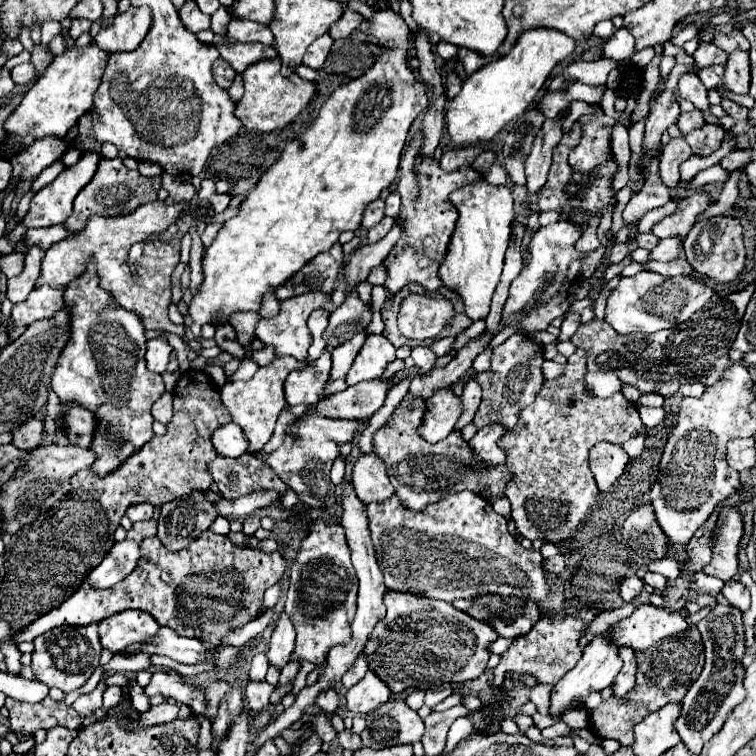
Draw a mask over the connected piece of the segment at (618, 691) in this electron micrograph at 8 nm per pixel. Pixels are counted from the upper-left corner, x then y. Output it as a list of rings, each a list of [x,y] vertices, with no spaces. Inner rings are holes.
[[[629,647],[627,649],[621,649],[619,651],[619,657],[623,659],[623,667],[621,667],[621,671],[619,671],[619,675],[615,677],[615,681],[613,681],[613,695],[615,697],[625,697],[631,689],[633,689],[633,685],[635,685],[635,671],[637,671],[637,661],[635,661],[635,655],[633,655],[635,651],[629,651]]]

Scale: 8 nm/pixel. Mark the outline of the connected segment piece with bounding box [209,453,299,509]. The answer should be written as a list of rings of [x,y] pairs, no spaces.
[[[243,453],[241,457],[235,457],[235,459],[219,455],[209,465],[209,473],[217,483],[223,499],[231,501],[255,491],[273,489],[279,493],[279,505],[283,509],[291,509],[299,503],[297,493],[289,491],[289,487],[281,483],[281,479],[275,475],[271,467],[265,467],[265,463],[257,461],[249,453]]]

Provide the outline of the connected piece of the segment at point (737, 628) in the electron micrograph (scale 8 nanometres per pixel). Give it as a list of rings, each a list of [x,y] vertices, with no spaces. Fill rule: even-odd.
[[[715,605],[711,609],[711,613],[697,623],[697,629],[703,635],[703,643],[705,643],[705,667],[703,667],[699,679],[689,687],[687,695],[683,697],[681,713],[675,723],[675,731],[681,735],[681,741],[693,753],[701,751],[701,747],[723,727],[725,715],[729,715],[729,711],[733,711],[733,707],[737,703],[741,703],[741,699],[745,699],[745,687],[741,687],[741,675],[745,675],[745,669],[741,667],[741,659],[745,655],[745,631],[741,627],[741,611],[733,609],[733,607]]]

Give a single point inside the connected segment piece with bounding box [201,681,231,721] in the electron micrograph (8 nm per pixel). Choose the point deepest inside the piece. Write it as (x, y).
(216, 690)

